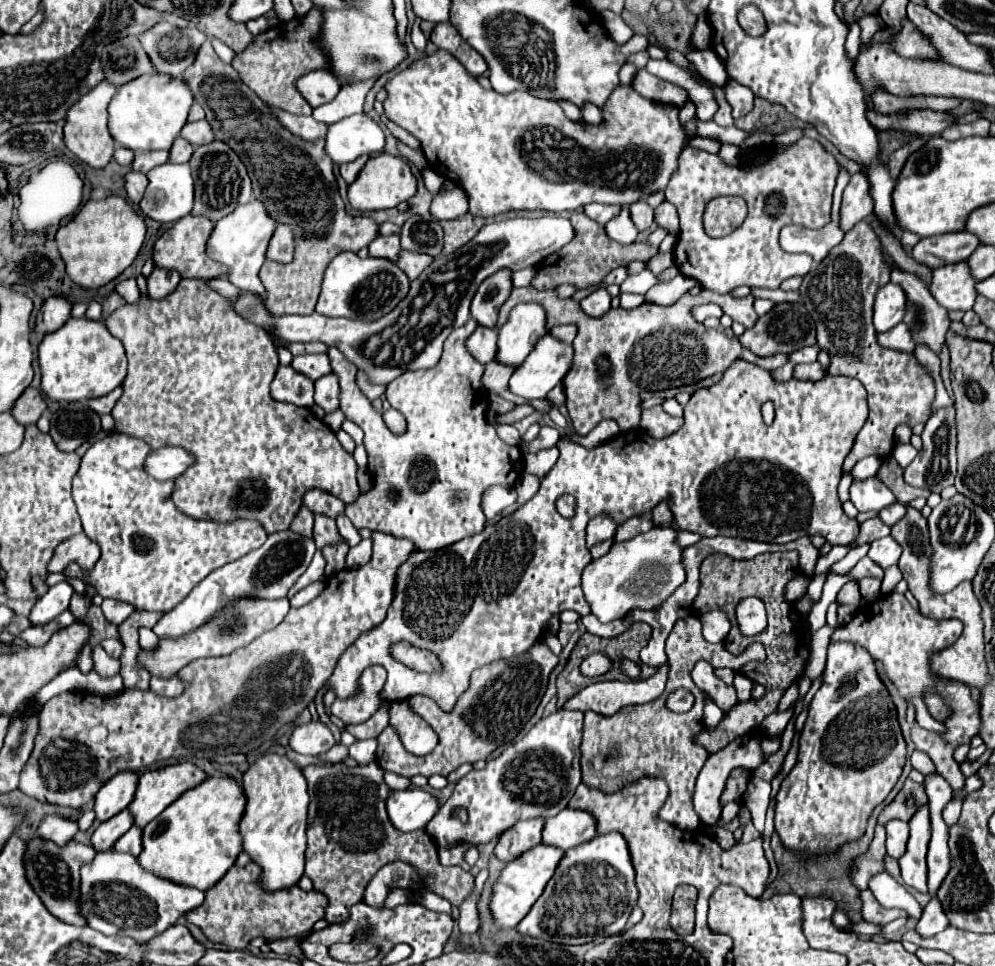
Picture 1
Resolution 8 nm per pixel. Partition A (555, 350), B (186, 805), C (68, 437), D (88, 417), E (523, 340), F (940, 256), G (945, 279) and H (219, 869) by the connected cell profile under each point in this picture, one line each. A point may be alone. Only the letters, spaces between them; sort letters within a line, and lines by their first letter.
A
B H
C D
E
F
G

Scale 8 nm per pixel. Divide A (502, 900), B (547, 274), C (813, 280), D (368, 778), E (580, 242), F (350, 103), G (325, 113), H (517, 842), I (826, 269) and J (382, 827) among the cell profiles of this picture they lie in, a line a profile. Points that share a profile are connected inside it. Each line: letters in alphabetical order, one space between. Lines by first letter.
A
B E
C I
D J
F G
H

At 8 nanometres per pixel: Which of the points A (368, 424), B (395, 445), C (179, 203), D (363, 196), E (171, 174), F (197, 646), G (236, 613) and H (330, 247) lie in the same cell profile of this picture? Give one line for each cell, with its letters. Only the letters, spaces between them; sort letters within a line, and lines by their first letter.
A B
C E
D
F G
H

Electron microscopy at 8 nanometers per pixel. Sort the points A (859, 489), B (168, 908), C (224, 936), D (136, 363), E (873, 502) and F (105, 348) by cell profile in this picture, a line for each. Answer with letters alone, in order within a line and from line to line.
A E
B
C
D
F

